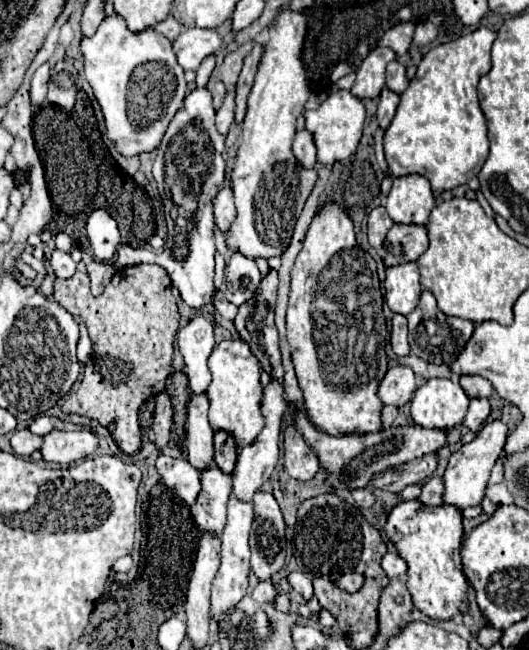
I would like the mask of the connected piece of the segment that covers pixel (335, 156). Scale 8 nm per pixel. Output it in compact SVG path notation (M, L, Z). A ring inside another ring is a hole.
M337 91L329 95L319 109L305 111L305 127L313 133L315 145L317 145L317 159L323 165L333 165L335 161L347 159L355 153L361 133L363 133L363 121L365 121L365 107L363 103L351 95L351 91Z

